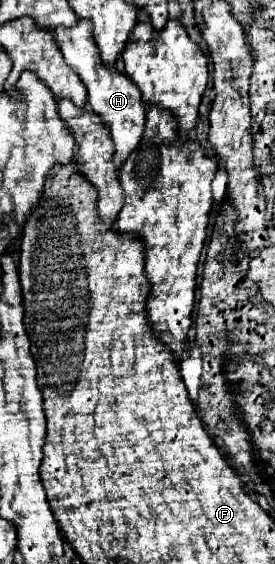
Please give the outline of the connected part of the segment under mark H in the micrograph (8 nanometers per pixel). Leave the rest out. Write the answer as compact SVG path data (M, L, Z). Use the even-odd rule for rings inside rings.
M79 19L75 27L57 27L53 35L55 35L57 45L61 47L65 63L71 65L79 73L81 81L85 83L87 93L89 93L89 105L103 119L103 123L111 129L111 137L117 149L113 161L117 163L117 167L121 167L127 155L141 141L143 127L145 127L145 103L141 99L139 87L133 85L125 73L105 67L101 53L97 51L97 43L93 43L93 31L91 31L89 19Z

